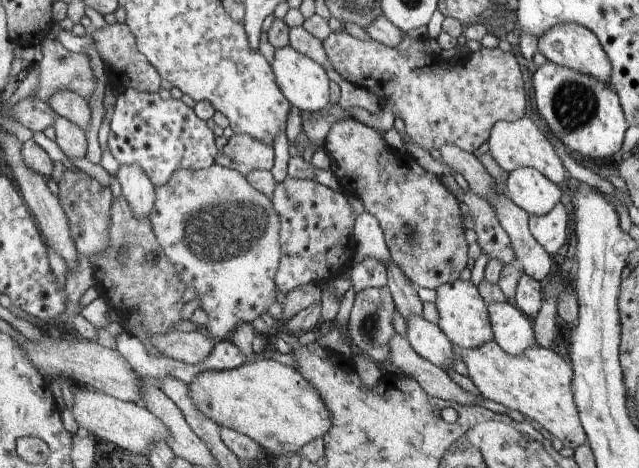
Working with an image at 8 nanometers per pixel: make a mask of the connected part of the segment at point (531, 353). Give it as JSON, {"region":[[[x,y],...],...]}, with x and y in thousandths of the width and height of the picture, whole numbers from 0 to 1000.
{"region":[[[772,726],[762,729],[742,746],[725,746],[723,761],[732,791],[732,806],[740,814],[740,821],[754,846],[772,855],[772,859],[787,863],[797,876],[815,880],[837,910],[853,915],[853,919],[862,923],[864,932],[875,936],[884,951],[890,951],[897,959],[919,944],[919,929],[908,900],[895,831],[895,782],[887,778],[878,761],[862,750],[862,746],[837,735],[823,744],[823,750],[818,750],[814,761],[808,763],[793,756]]]}

